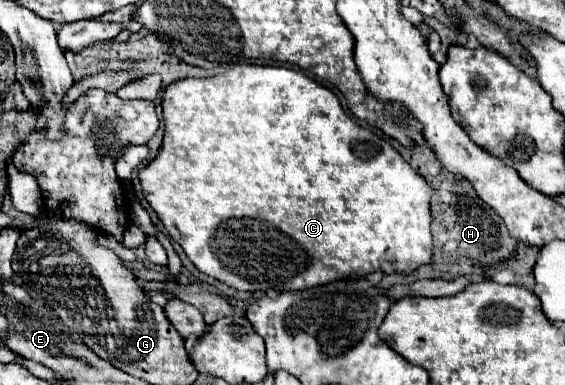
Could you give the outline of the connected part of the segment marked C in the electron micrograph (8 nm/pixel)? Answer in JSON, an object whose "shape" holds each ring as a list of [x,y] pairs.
{"shape":[[[241,64],[223,74],[211,78],[181,78],[171,82],[163,90],[161,98],[163,120],[165,120],[165,136],[161,142],[161,150],[145,168],[139,172],[139,182],[145,194],[145,200],[159,216],[161,224],[169,232],[169,236],[185,250],[187,258],[207,276],[225,282],[235,290],[247,292],[285,292],[285,290],[305,290],[313,286],[321,286],[325,282],[337,278],[357,278],[367,276],[375,270],[385,274],[411,274],[415,268],[429,264],[433,254],[433,238],[431,238],[431,210],[429,198],[433,196],[433,188],[419,176],[411,166],[399,156],[399,152],[379,138],[375,132],[355,124],[341,108],[337,96],[307,76],[301,70],[291,70],[283,66],[255,66]]]}

